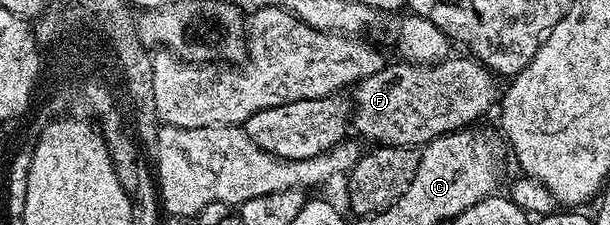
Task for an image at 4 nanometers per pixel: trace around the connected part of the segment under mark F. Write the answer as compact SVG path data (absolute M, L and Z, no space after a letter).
M447 57L440 63L411 63L409 61L387 62L372 77L364 77L352 87L352 127L374 145L400 145L417 147L430 143L436 137L450 131L469 128L490 106L500 99L499 80L489 67L473 57L454 59Z

